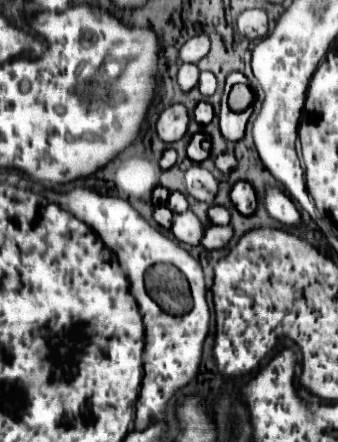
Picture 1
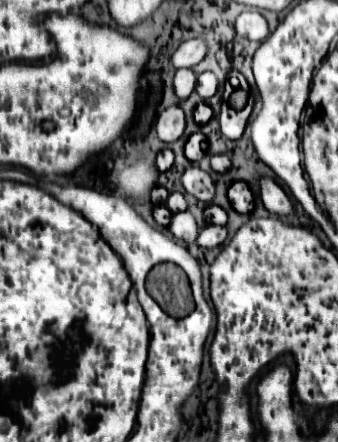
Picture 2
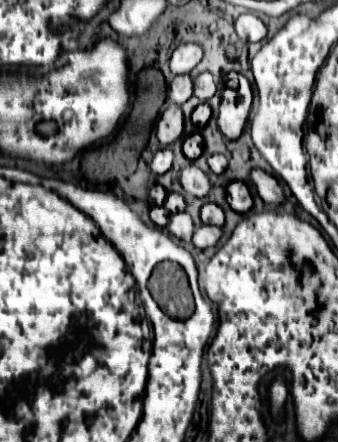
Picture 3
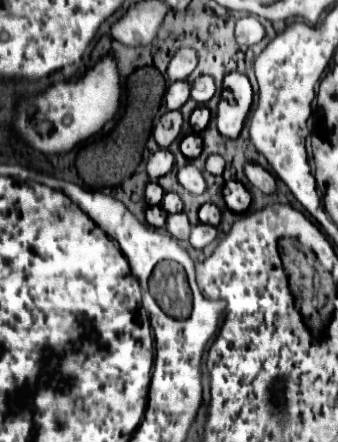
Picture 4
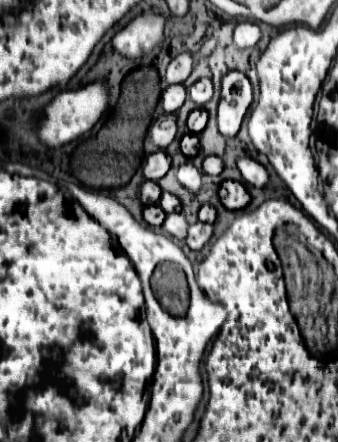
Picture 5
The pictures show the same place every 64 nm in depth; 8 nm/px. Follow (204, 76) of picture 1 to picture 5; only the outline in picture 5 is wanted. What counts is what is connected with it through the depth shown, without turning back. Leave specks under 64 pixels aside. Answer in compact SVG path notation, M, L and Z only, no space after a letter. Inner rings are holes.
M200 78L198 82L194 82L190 86L190 98L198 104L198 106L204 106L210 98L212 98L212 80L210 78Z

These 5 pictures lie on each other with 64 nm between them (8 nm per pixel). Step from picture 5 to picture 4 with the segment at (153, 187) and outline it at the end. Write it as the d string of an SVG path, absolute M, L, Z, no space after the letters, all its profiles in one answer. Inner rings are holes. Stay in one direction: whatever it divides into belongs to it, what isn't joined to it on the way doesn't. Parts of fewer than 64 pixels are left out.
M150 182L146 186L146 202L150 206L154 206L154 204L158 206L162 202L162 196L164 196L164 190L162 190L162 186L158 182Z

